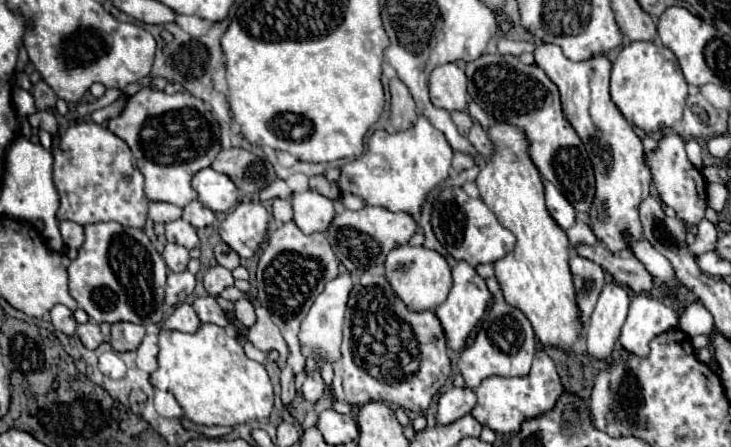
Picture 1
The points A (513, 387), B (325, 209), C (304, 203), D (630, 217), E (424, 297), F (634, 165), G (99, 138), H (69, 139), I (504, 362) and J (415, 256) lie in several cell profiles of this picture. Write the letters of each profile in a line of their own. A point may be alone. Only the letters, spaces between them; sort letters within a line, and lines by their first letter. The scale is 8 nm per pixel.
A
B C
D F
E J
G H
I

